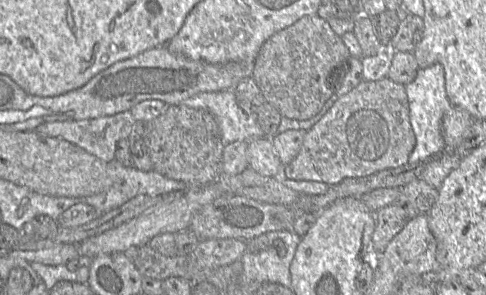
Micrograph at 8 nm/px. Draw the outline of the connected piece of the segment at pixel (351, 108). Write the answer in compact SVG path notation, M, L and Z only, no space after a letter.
M387 76L374 81L362 80L356 87L339 97L326 114L306 131L299 153L289 164L283 167L281 175L282 177L293 180L317 181L328 185L336 185L347 178L368 176L384 169L395 168L408 163L409 156L415 147L415 143L416 139L409 119L409 103L405 85L397 83Z

